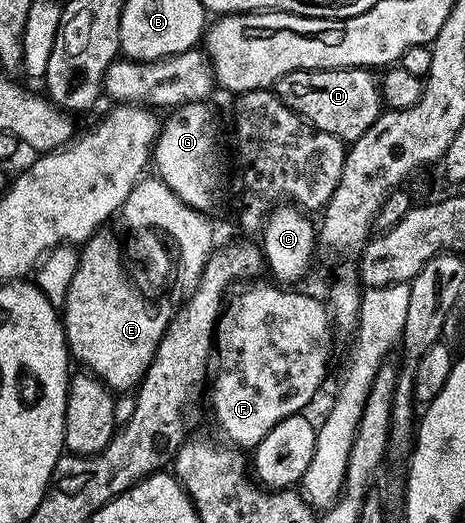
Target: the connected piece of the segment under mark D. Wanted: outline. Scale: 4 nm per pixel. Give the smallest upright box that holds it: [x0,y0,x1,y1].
[273,69,381,144]

